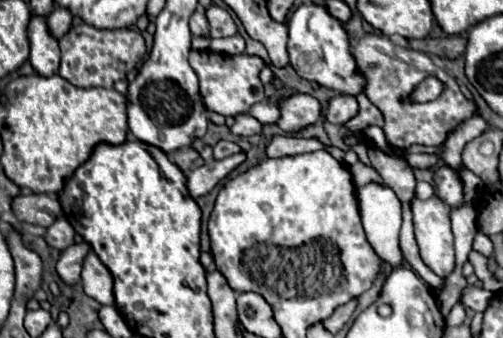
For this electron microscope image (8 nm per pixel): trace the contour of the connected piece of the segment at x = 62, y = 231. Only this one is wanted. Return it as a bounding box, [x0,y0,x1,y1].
[46,217,74,251]

